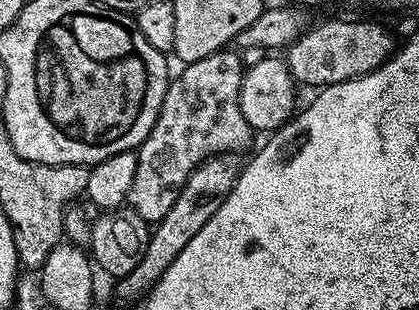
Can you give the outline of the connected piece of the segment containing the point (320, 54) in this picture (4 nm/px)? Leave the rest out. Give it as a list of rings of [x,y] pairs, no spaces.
[[[321,21],[318,25],[310,24],[284,50],[283,60],[289,66],[289,73],[298,86],[317,85],[324,87],[343,83],[375,71],[384,61],[388,61],[395,52],[393,37],[377,21]]]

